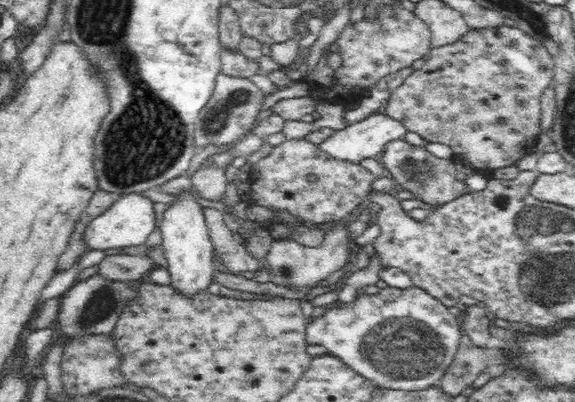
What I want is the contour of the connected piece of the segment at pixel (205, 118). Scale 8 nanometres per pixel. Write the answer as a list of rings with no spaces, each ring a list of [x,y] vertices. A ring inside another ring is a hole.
[[[221,70],[217,73],[216,86],[208,104],[201,109],[195,122],[195,146],[202,149],[208,145],[228,145],[254,126],[265,96],[249,78],[230,76]]]

